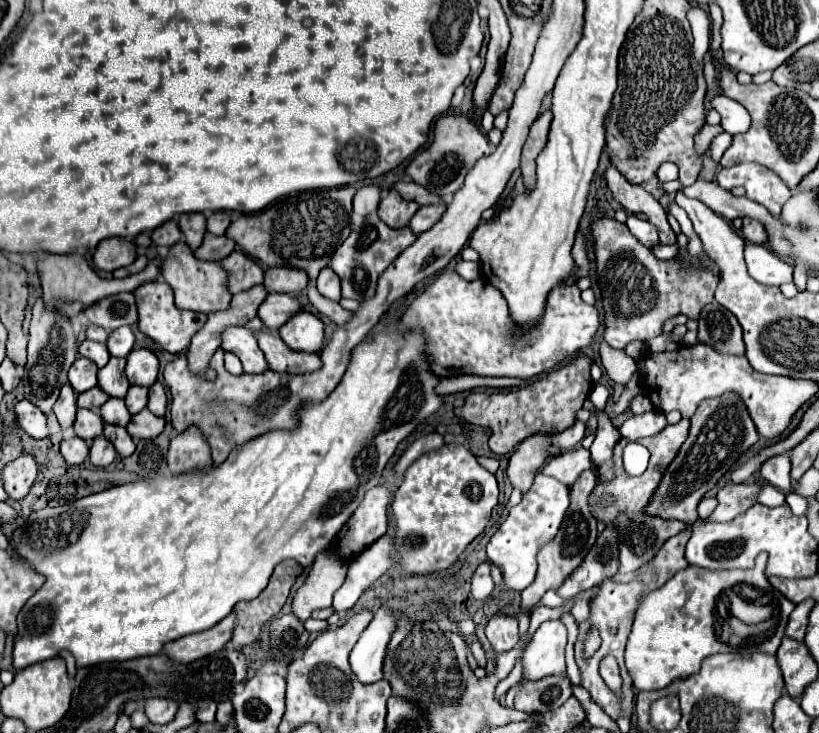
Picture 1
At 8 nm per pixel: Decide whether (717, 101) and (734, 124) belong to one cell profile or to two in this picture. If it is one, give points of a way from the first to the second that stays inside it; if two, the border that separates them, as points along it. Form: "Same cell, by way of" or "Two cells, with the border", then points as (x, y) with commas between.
Same cell, by way of (734, 120)

